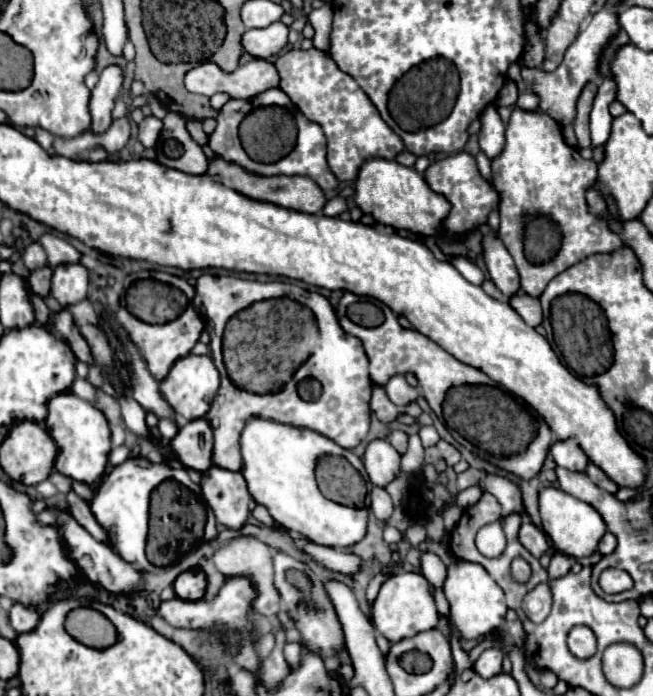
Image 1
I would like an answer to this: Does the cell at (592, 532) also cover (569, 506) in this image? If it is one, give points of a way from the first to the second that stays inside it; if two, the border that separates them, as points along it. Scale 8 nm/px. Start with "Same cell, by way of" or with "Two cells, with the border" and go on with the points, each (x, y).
Same cell, by way of (583, 516)

